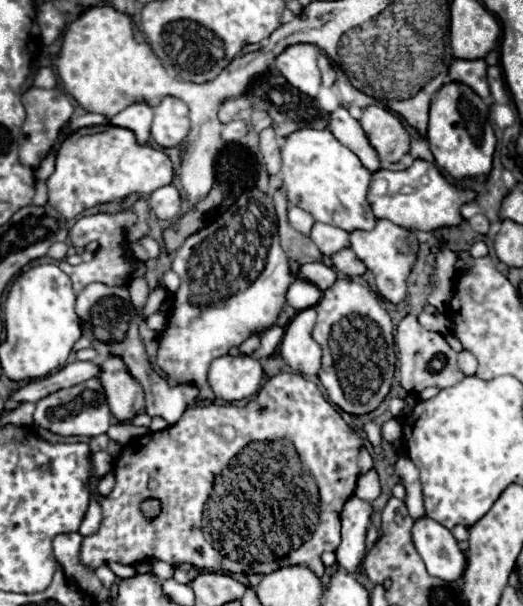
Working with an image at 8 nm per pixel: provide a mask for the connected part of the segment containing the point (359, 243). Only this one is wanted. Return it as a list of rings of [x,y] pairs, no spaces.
[[[379,219],[375,229],[351,233],[351,249],[367,265],[369,271],[373,271],[375,275],[379,275],[379,273],[389,275],[389,279],[387,277],[375,277],[377,289],[393,289],[395,287],[397,291],[379,291],[379,293],[385,299],[389,299],[391,303],[401,303],[405,299],[405,293],[407,293],[407,275],[411,273],[411,269],[417,261],[417,253],[419,253],[419,243],[417,243],[413,231],[403,229],[403,227],[399,227],[387,219]]]

